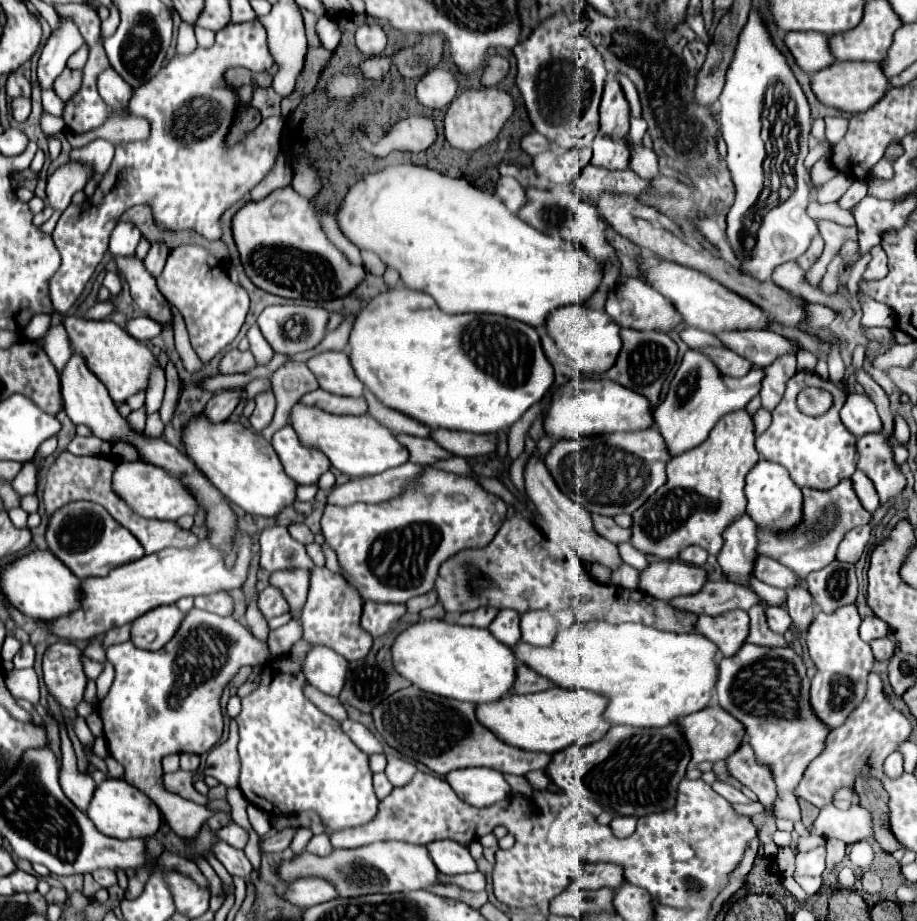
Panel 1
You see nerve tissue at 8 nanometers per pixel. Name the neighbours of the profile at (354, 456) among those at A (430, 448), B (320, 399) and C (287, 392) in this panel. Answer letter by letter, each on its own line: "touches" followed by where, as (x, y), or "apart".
A: touches (404, 446)
B: touches (330, 411)
C: touches (290, 411)

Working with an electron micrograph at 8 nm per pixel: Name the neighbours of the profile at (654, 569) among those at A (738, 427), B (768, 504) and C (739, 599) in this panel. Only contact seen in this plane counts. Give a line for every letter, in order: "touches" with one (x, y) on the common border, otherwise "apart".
A: touches (669, 560)
B: apart
C: touches (694, 593)

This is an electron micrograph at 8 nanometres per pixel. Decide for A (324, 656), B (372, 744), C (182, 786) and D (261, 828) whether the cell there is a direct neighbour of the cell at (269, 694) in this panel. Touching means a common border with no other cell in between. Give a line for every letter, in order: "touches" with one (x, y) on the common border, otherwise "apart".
A: touches (302, 670)
B: touches (352, 741)
C: apart
D: touches (259, 807)

